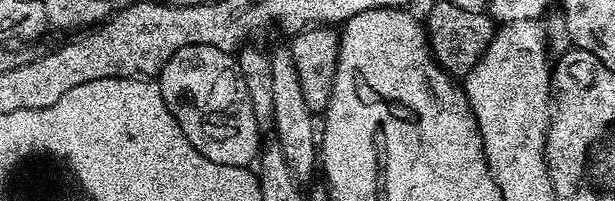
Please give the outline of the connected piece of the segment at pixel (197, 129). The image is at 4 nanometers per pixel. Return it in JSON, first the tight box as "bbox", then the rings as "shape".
{"bbox":[157,46,261,168],"shape":[[[185,46],[165,62],[157,83],[169,114],[181,126],[181,134],[209,162],[238,168],[256,163],[261,151],[261,125],[247,97],[238,59],[232,53],[220,52],[213,46]]]}

